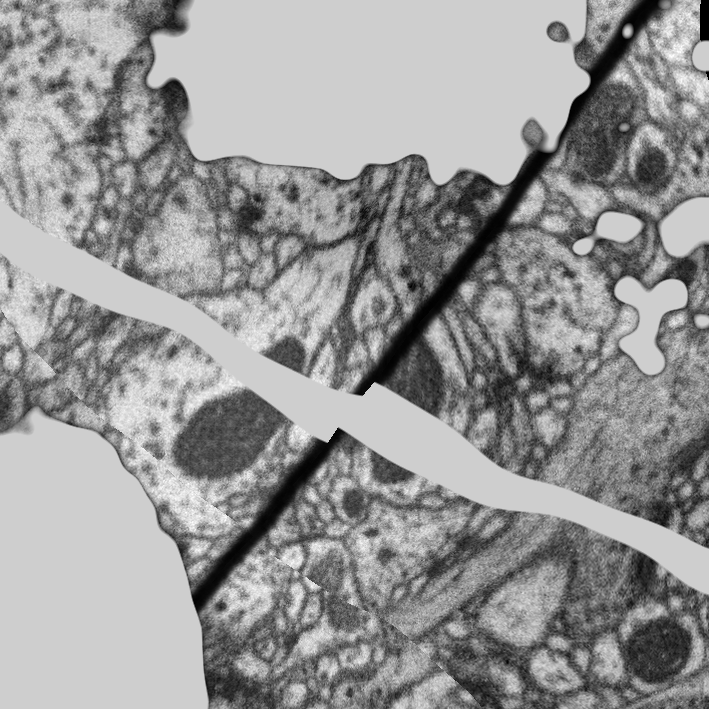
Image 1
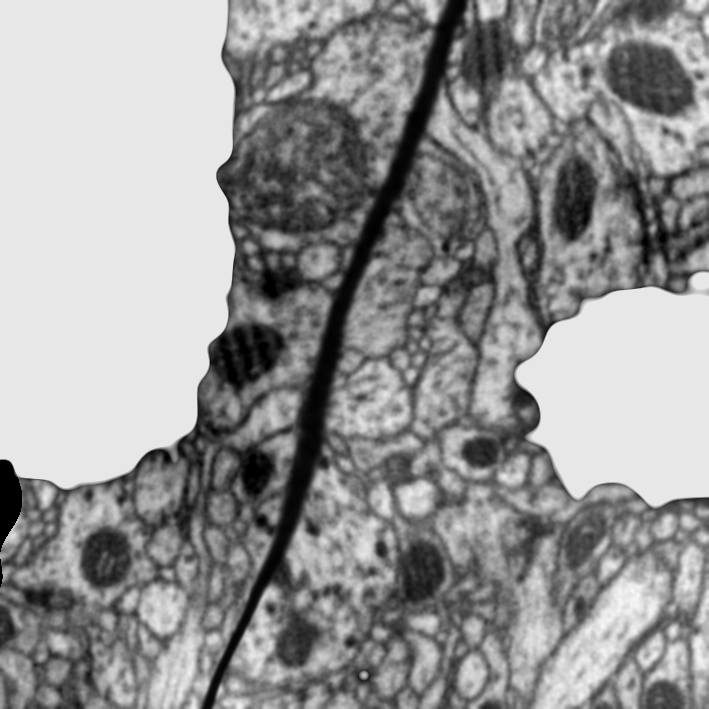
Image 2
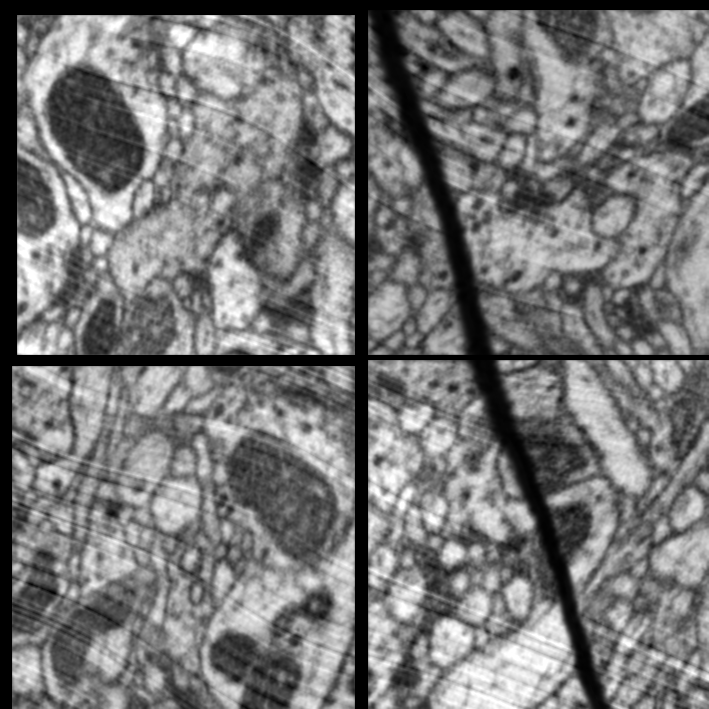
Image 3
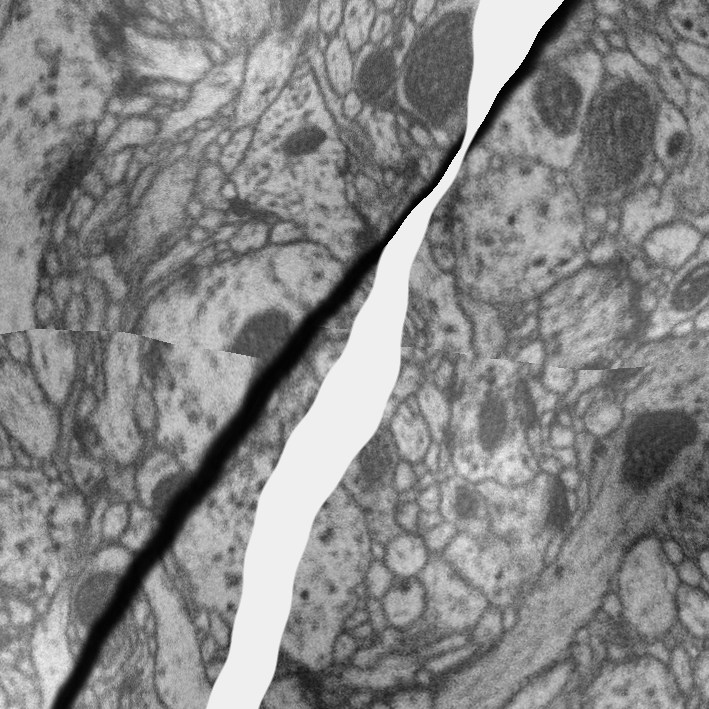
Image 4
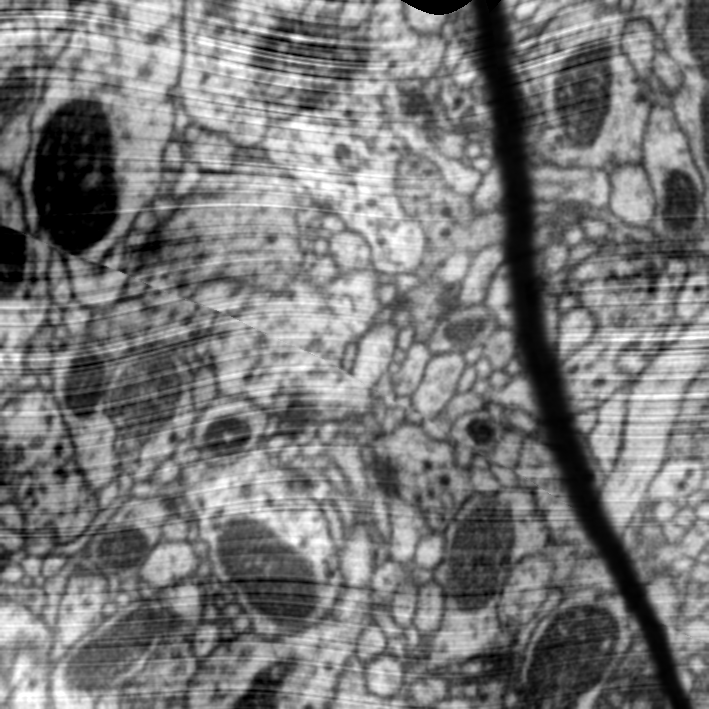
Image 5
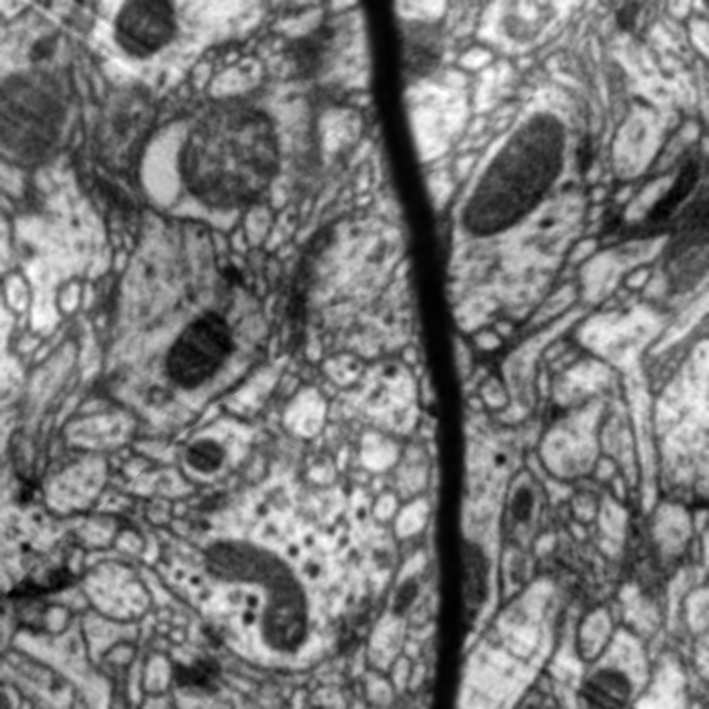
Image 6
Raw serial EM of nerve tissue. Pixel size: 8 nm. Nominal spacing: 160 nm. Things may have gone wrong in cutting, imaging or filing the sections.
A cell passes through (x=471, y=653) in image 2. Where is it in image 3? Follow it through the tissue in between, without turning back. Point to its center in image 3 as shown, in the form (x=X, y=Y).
(x=518, y=594)

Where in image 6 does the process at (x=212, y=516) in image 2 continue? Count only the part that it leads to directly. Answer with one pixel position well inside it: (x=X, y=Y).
(x=167, y=481)

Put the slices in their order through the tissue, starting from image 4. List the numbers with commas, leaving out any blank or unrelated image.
4, 1, 5, 3, 6, 2

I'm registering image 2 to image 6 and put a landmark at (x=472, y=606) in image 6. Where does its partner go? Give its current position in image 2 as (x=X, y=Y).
(x=548, y=599)

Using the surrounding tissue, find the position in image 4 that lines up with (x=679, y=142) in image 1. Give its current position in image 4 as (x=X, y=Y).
(x=705, y=131)

